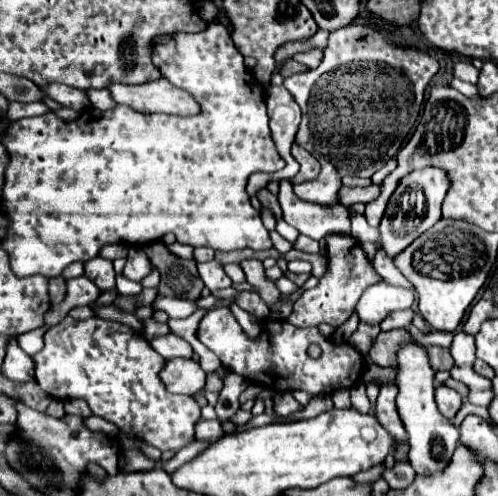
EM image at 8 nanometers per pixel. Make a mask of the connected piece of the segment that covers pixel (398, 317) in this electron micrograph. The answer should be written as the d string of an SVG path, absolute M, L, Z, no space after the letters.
M408 308L408 310L402 310L402 312L392 312L390 316L392 316L392 320L394 320L394 328L406 328L406 326L412 324L414 310Z

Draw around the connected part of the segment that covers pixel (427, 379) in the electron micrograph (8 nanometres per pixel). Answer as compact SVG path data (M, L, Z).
M402 346L398 350L398 414L404 422L404 428L408 432L408 444L410 444L410 464L420 476L430 476L434 472L444 470L454 454L454 448L458 444L460 432L452 426L450 420L446 420L434 402L434 370L428 364L426 352L422 346Z

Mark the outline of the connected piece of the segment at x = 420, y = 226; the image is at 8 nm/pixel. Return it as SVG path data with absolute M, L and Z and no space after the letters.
M438 166L412 170L398 182L386 206L384 218L380 222L380 240L388 256L394 258L398 252L402 252L402 248L406 248L406 244L412 244L412 240L416 240L422 232L426 232L440 220L440 206L444 202L448 188L450 188L450 178L446 170Z

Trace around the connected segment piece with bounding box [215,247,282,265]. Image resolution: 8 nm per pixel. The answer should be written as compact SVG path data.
M274 247L268 250L254 251L250 248L236 250L236 251L216 251L215 259L220 262L222 265L228 263L240 263L244 259L257 258L261 261L264 261L266 258L272 257L275 259L282 256Z

